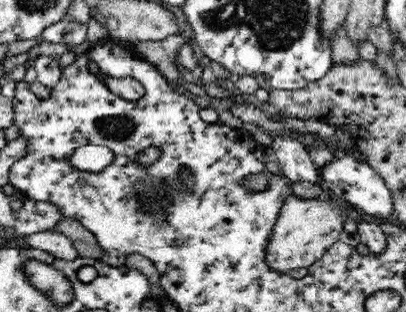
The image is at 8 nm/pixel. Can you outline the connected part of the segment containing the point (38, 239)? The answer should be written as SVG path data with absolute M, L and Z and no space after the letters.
M51 230L39 231L39 233L26 236L21 247L47 251L55 258L64 261L73 261L78 256L78 251L67 235Z

